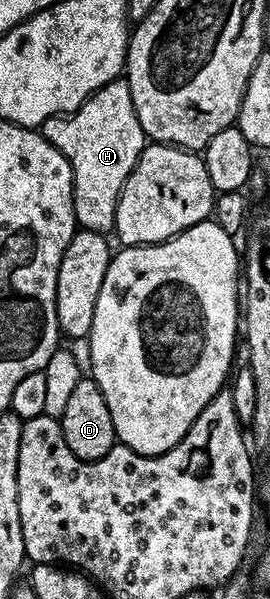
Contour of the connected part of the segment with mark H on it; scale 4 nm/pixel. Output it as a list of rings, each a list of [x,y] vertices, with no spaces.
[[[125,80],[105,84],[100,90],[94,91],[91,97],[86,98],[72,114],[45,119],[41,133],[66,156],[71,165],[75,181],[73,204],[75,205],[76,223],[84,230],[92,230],[102,235],[114,231],[119,197],[125,180],[137,164],[141,149],[141,141],[139,142],[141,131],[129,84]]]

